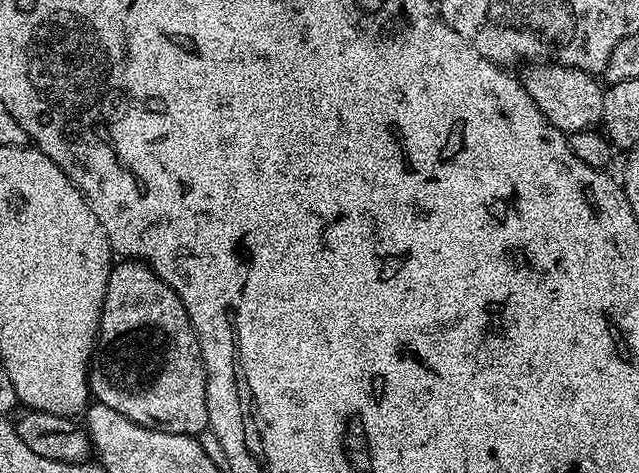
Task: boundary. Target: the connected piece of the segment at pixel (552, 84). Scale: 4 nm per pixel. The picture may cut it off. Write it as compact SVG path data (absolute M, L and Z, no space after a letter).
M534 62L529 67L524 75L526 93L549 124L560 129L563 134L585 132L601 125L604 88L594 81L597 79L591 73L557 62Z

